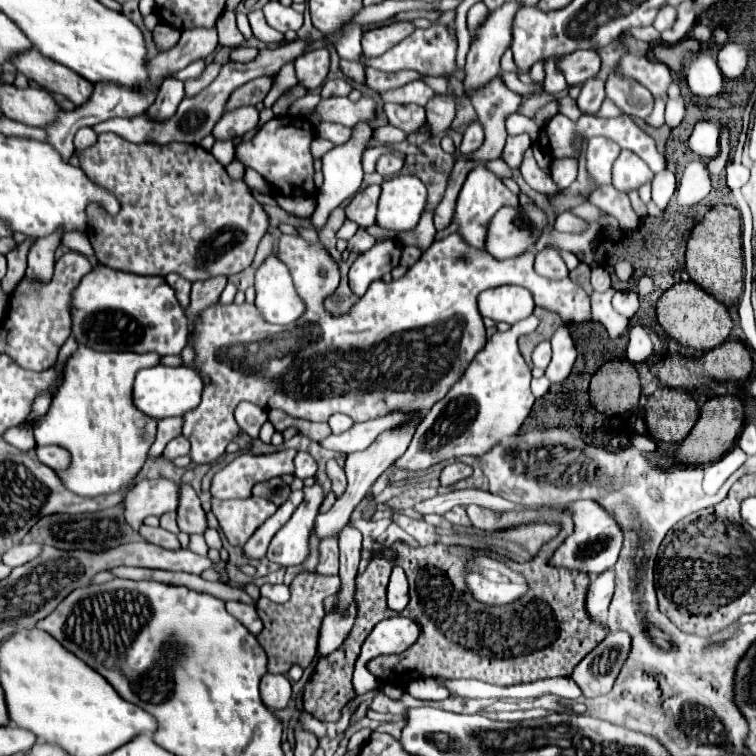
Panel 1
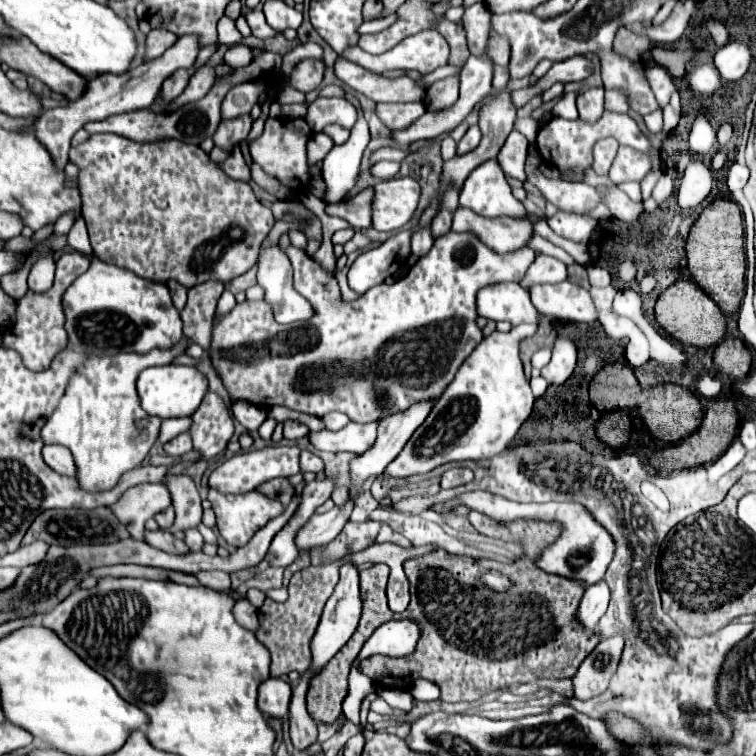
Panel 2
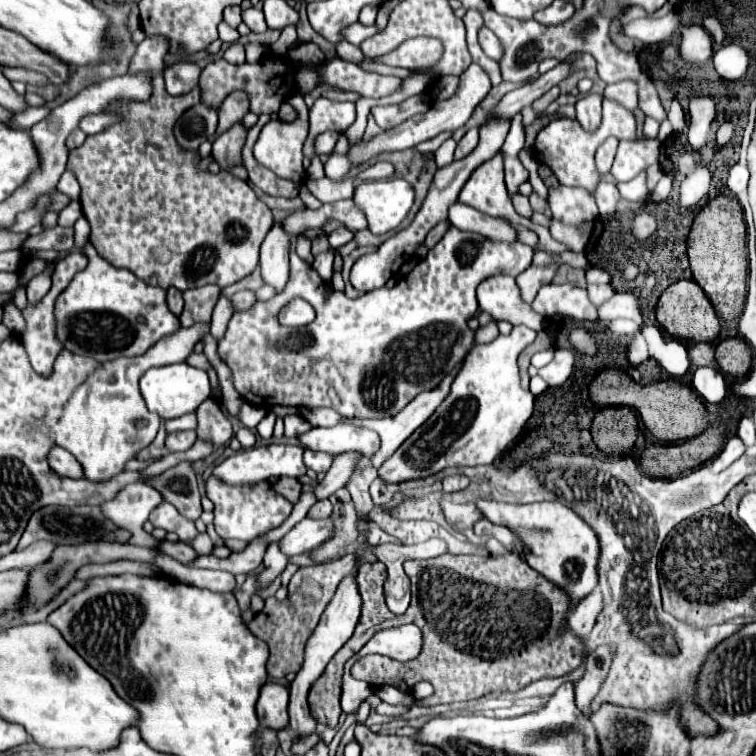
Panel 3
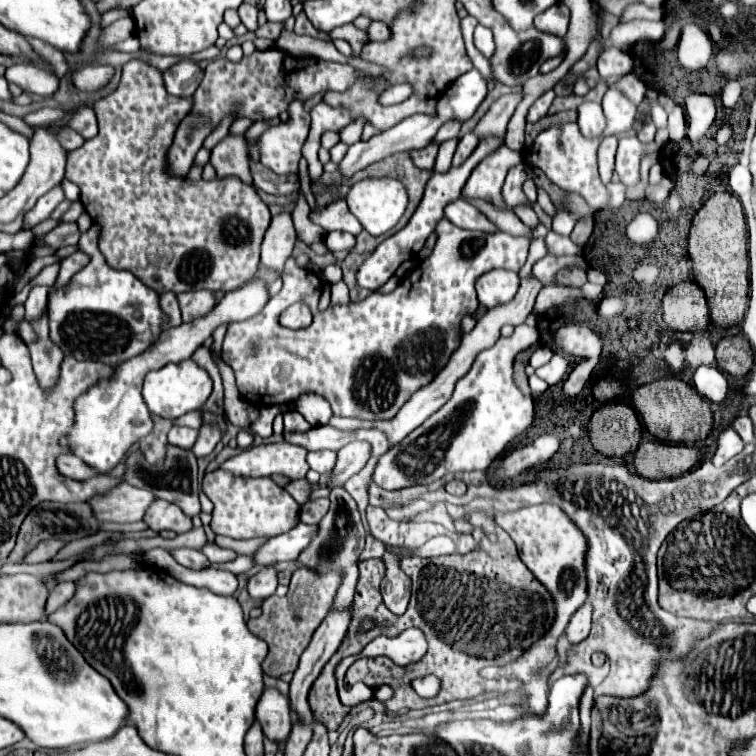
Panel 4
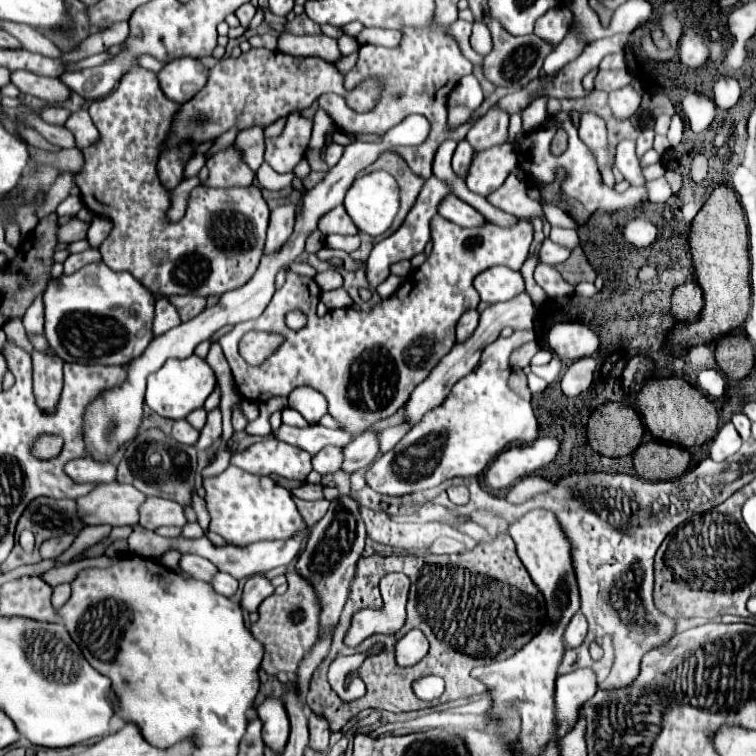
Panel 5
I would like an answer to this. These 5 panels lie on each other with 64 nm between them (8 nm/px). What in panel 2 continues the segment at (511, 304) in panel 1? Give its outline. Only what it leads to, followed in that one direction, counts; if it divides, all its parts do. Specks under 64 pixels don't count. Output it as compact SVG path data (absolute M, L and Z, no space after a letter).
M502 282L482 288L478 292L478 314L496 322L506 320L512 326L538 320L530 294L516 282Z

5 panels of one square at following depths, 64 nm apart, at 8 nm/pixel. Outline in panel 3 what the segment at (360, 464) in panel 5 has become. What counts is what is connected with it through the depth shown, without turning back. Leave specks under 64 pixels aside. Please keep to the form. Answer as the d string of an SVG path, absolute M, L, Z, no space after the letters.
M344 452L344 454L340 454L334 460L332 468L328 470L326 478L314 486L316 500L330 498L338 488L342 488L348 482L354 466L358 464L358 458L360 458L360 454L356 454L356 452Z

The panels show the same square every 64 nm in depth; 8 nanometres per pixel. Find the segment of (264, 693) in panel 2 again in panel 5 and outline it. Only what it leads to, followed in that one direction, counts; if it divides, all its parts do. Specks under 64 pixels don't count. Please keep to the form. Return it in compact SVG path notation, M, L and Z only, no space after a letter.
M266 698L256 708L256 714L264 724L262 728L264 744L280 754L288 742L288 732L290 732L290 720L282 698Z

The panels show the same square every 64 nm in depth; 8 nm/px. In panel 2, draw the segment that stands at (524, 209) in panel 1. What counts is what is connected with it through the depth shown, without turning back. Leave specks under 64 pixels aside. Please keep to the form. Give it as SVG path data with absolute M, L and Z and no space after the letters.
M528 214L526 218L476 218L474 230L490 250L496 250L498 254L508 254L520 250L522 246L528 246L536 222L538 218L534 214Z

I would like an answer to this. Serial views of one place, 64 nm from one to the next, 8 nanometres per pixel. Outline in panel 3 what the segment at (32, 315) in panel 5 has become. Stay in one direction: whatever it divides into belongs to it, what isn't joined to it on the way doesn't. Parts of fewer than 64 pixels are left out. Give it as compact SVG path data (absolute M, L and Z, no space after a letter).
M50 262L40 274L32 276L28 286L26 286L26 292L28 292L28 302L38 302L52 286L52 272L54 272L54 264Z

